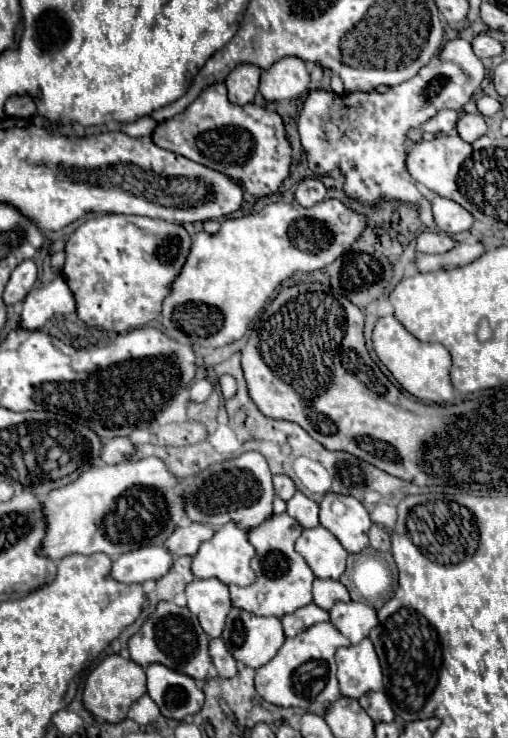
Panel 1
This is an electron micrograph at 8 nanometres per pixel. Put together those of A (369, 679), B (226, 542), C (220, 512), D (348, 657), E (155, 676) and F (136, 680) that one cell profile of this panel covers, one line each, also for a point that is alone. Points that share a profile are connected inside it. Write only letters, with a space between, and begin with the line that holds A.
A D
B
C
E
F

